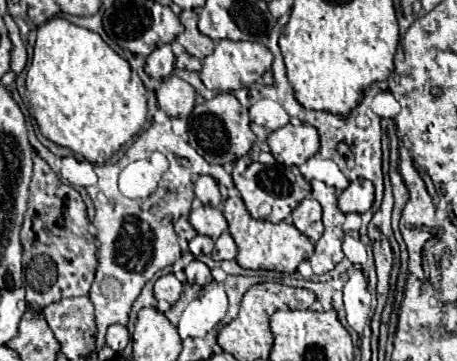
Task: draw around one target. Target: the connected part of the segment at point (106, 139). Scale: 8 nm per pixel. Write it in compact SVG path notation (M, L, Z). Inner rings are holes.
M54 17L38 27L34 57L26 75L26 89L30 95L30 113L36 117L42 135L80 153L94 165L106 163L146 123L146 89L132 73L128 61L106 45L98 33L78 27L62 17Z

